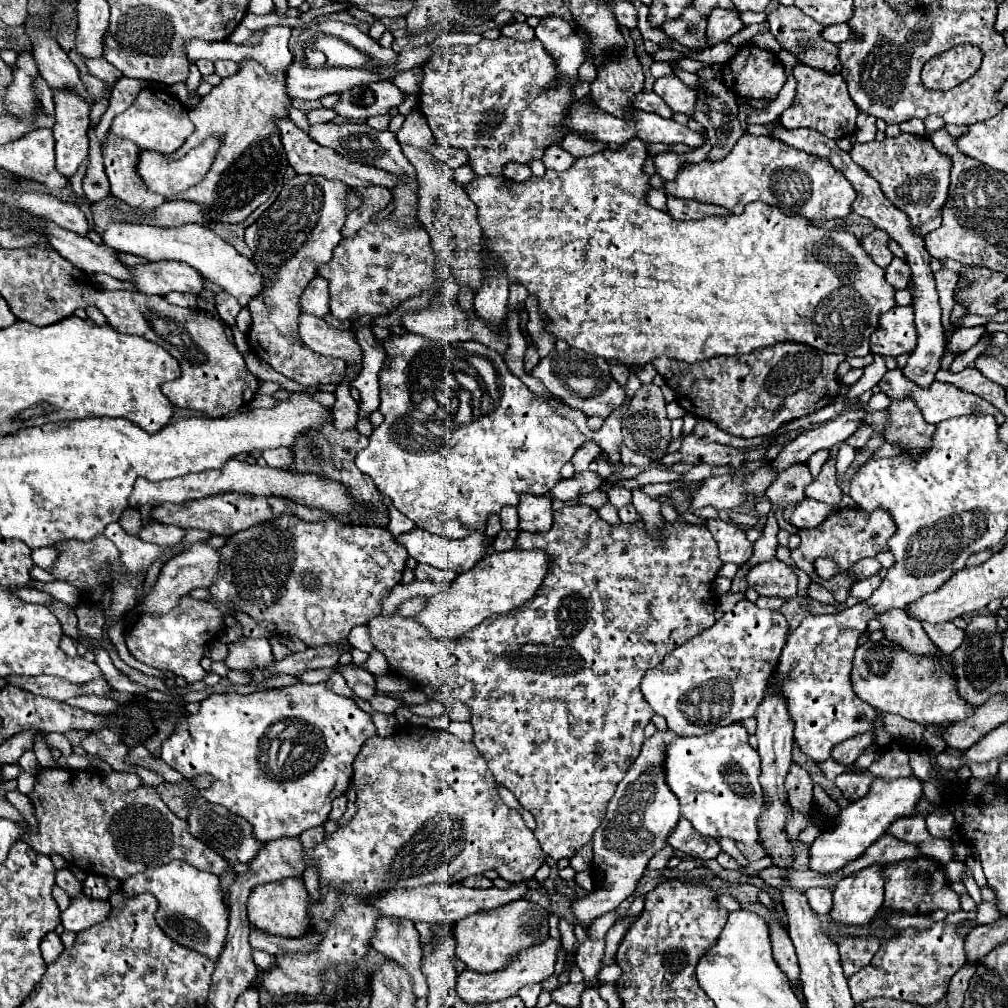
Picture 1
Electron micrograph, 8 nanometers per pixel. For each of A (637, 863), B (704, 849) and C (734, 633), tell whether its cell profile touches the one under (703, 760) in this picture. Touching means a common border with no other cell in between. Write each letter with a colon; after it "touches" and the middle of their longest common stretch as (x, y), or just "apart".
A: touches (667, 784)
B: touches (696, 829)
C: touches (709, 732)

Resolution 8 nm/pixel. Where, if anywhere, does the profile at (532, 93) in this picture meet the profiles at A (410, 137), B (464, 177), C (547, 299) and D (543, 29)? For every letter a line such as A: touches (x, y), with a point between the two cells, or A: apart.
A: touches (427, 124)
B: touches (471, 169)
C: touches (489, 175)
D: touches (549, 55)

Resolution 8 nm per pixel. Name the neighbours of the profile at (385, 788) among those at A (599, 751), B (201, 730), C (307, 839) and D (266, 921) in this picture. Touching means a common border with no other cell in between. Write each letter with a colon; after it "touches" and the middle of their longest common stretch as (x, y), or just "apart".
A: touches (485, 763)
B: touches (356, 755)
C: touches (315, 846)
D: touches (308, 916)

